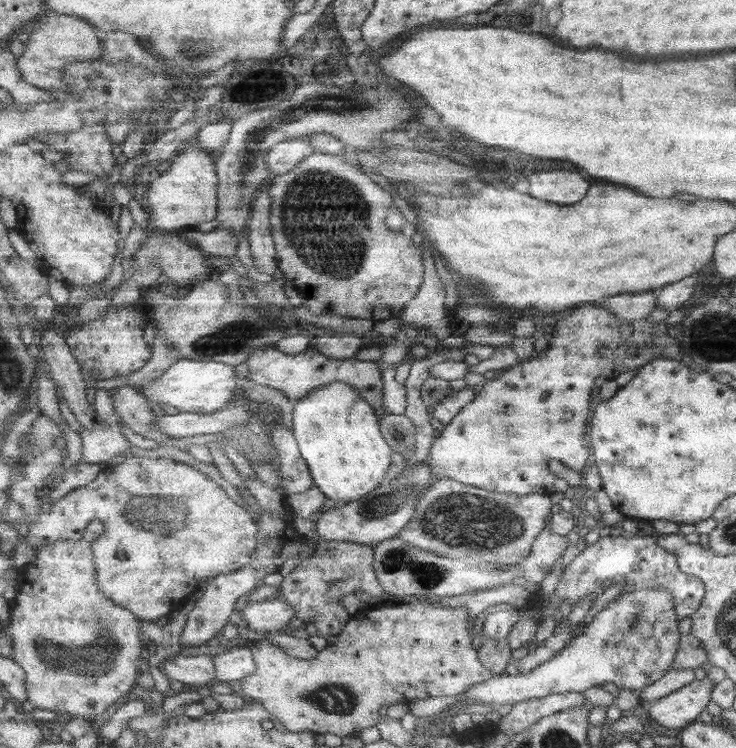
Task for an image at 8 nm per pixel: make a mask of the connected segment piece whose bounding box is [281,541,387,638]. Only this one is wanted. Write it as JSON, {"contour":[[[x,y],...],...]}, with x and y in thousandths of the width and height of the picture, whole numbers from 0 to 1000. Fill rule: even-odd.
{"contour":[[[436,723],[424,747],[406,753],[382,783],[387,801],[405,814],[405,826],[429,836],[438,852],[462,850],[480,822],[466,809],[473,794],[488,794],[496,799],[526,794],[510,759],[511,731],[469,723]]]}

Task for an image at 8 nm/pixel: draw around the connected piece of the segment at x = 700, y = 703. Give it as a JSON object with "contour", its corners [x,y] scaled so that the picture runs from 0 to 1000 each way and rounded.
{"contour":[[[959,904],[952,909],[943,908],[938,914],[928,917],[925,921],[917,922],[908,930],[899,932],[893,937],[880,943],[883,957],[891,963],[897,971],[905,973],[928,975],[940,964],[948,960],[948,955],[959,948],[962,939],[966,936],[967,921],[970,920],[969,912]]]}

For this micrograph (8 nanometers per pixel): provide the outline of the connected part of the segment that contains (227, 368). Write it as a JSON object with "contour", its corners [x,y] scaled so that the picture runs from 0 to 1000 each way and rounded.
{"contour":[[[249,479],[236,487],[220,505],[205,511],[193,523],[208,541],[219,543],[220,539],[226,539],[250,551],[288,553],[323,539],[319,533],[323,519],[327,519],[327,513],[318,488],[293,483],[269,484],[264,480]]]}

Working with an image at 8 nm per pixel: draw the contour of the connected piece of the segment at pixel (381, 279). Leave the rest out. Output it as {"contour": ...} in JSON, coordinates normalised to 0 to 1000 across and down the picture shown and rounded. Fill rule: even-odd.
{"contour":[[[432,202],[424,209],[417,209],[416,214],[412,214],[402,227],[389,234],[371,235],[364,246],[364,255],[368,257],[371,265],[371,314],[376,325],[380,358],[389,372],[398,377],[409,396],[418,400],[431,400],[432,404],[446,406],[446,409],[448,409],[448,417],[463,424],[471,422],[481,426],[507,429],[545,425],[549,414],[554,412],[556,404],[568,396],[573,381],[577,380],[579,350],[573,348],[577,342],[571,337],[571,329],[565,329],[565,324],[563,324],[561,320],[554,318],[554,316],[546,313],[546,310],[533,307],[533,305],[524,299],[527,283],[530,283],[530,278],[535,275],[535,265],[533,265],[533,259],[530,259],[527,254],[522,254],[516,246],[512,246],[503,238],[501,233],[496,233],[486,221],[478,219],[476,214]]]}

